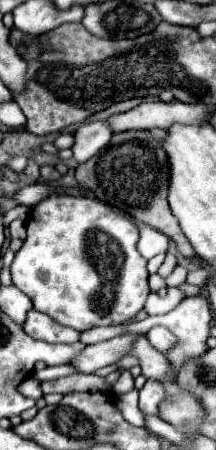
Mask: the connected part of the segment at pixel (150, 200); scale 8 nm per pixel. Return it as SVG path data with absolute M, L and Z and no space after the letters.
M150 129L150 131L124 131L116 133L110 143L90 161L78 165L76 181L90 189L100 201L106 205L128 213L138 223L146 223L156 231L164 233L174 241L176 249L184 257L196 257L192 245L186 241L178 219L172 215L168 205L168 183L170 183L170 163L166 161L166 151L162 149L162 141L166 131Z

